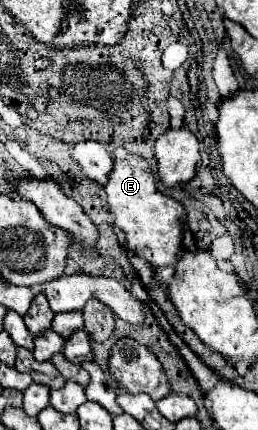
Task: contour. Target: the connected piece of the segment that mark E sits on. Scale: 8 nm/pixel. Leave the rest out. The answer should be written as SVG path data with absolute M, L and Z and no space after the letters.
M117 147L113 157L115 163L103 191L107 195L111 213L115 215L115 225L127 235L127 249L151 265L175 265L183 253L183 205L157 189L149 163L143 157L131 155L123 147Z

